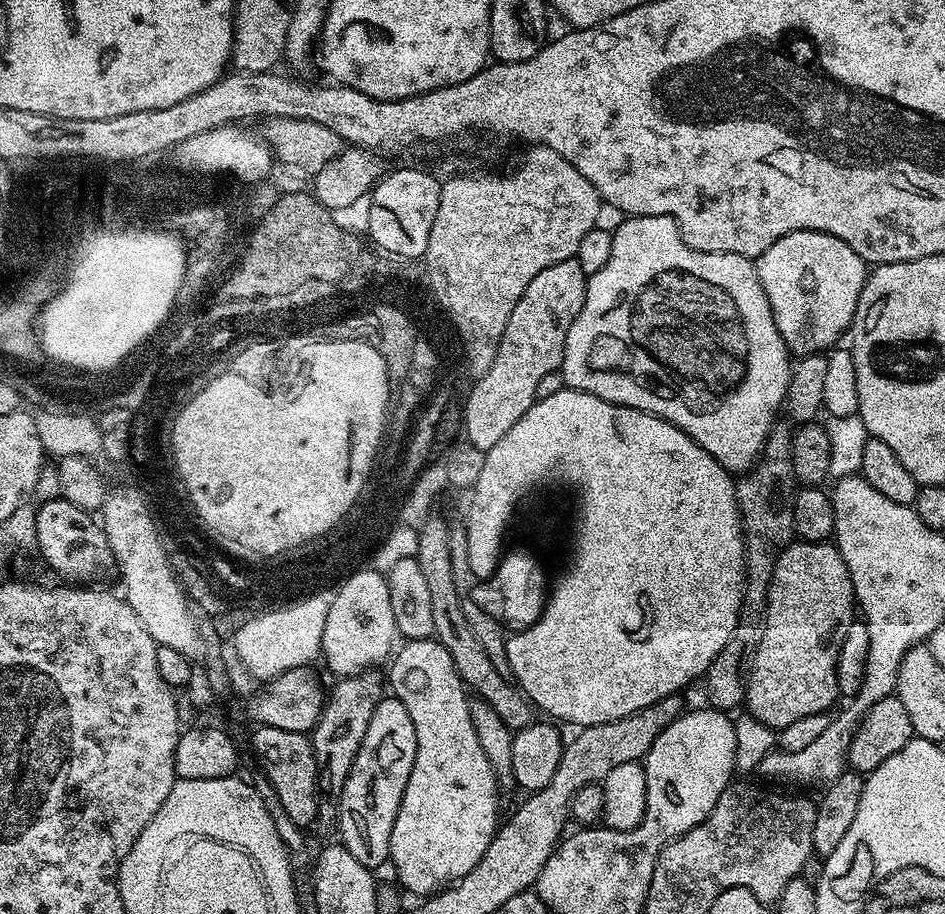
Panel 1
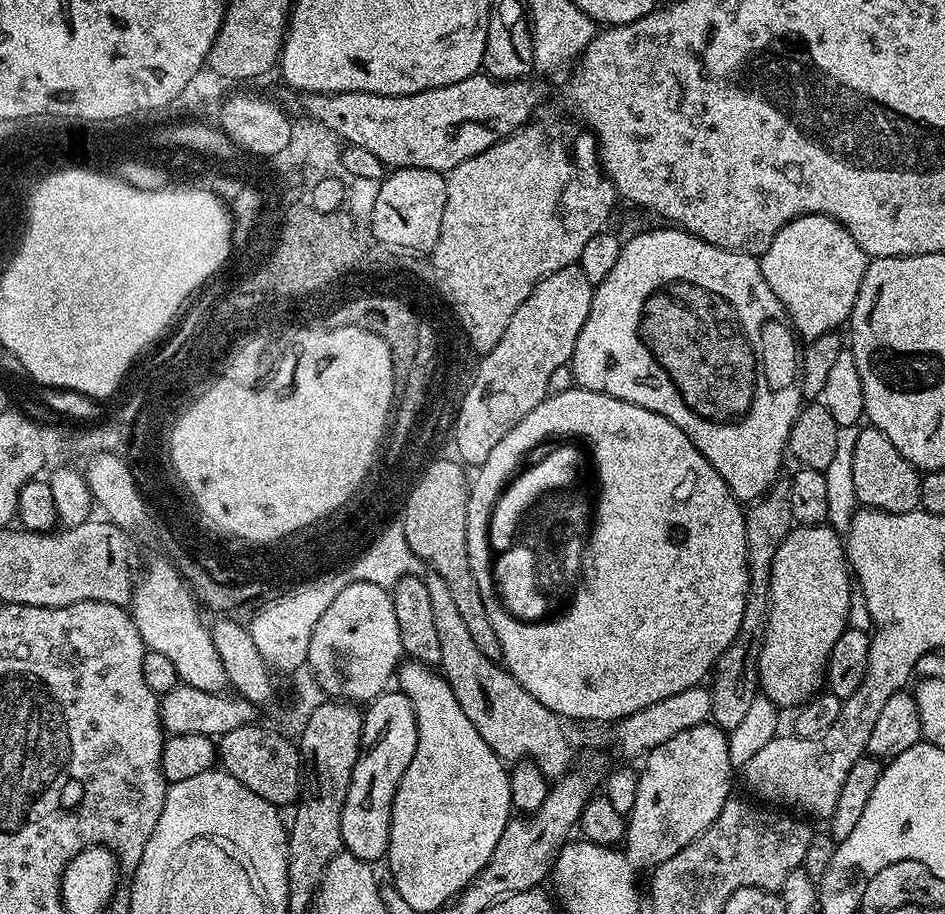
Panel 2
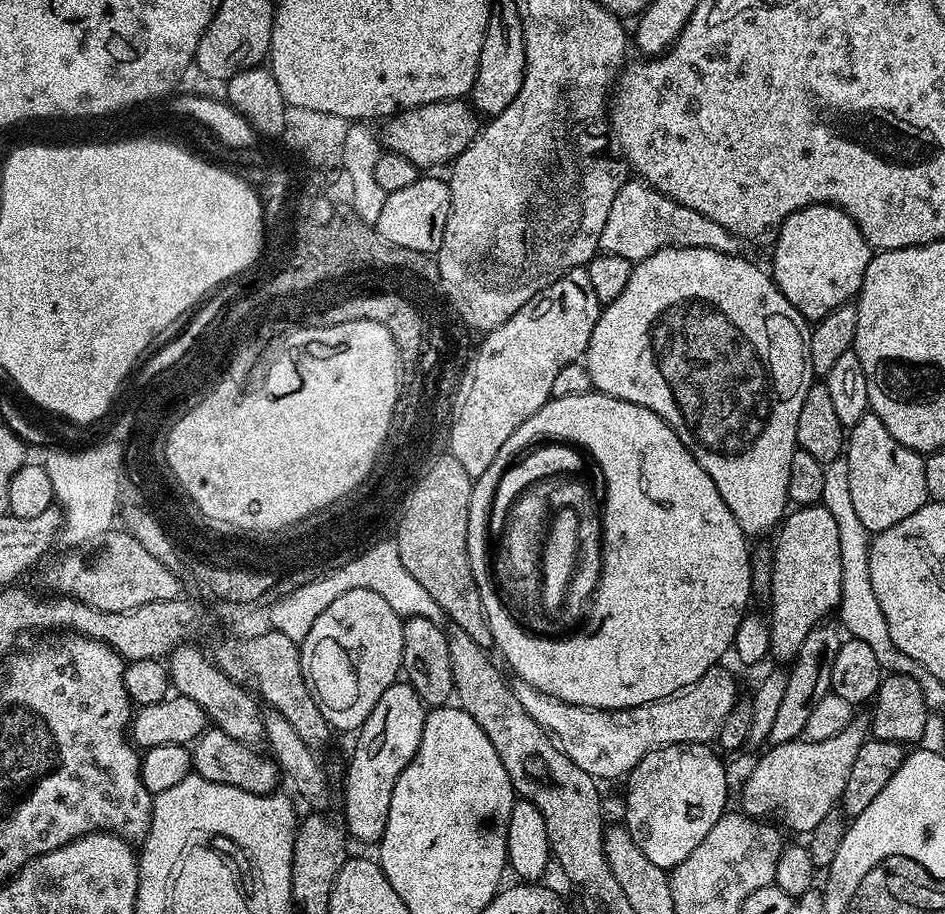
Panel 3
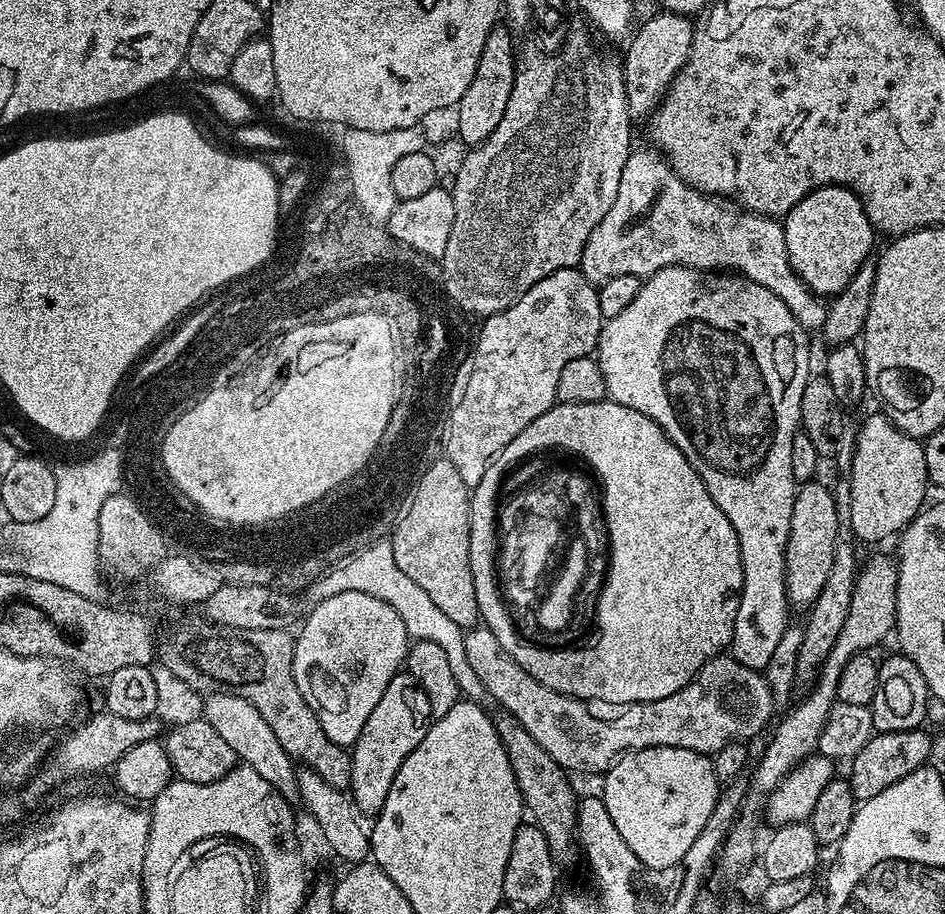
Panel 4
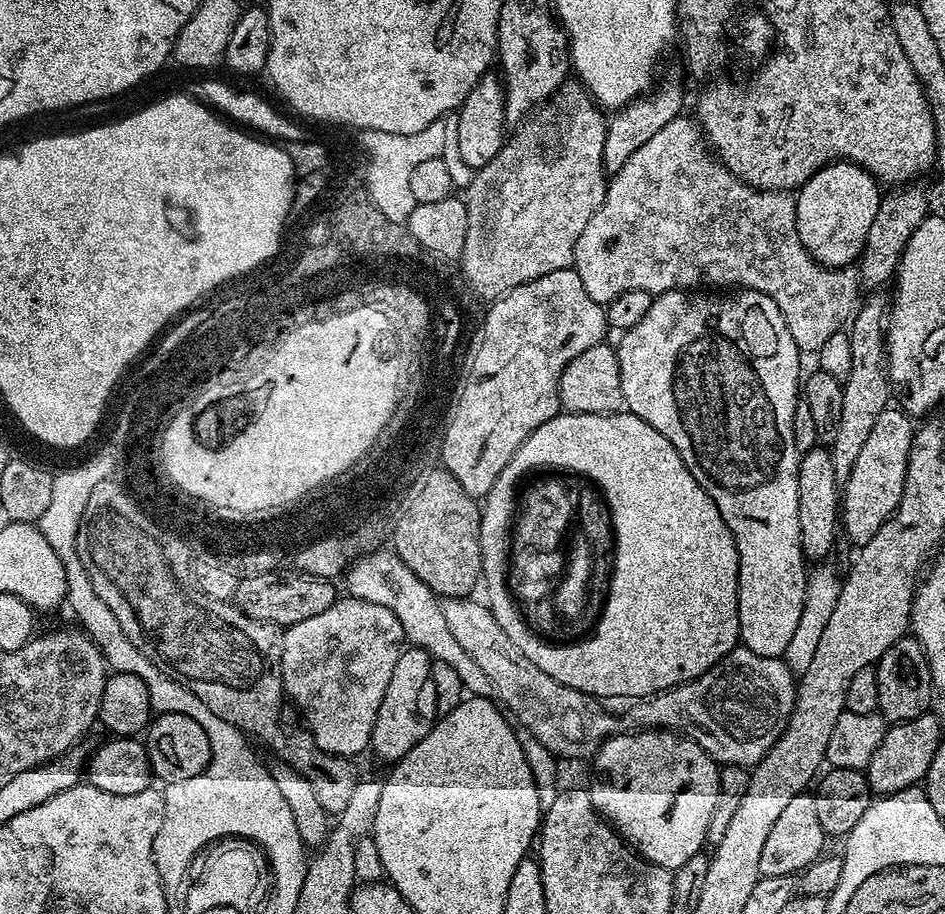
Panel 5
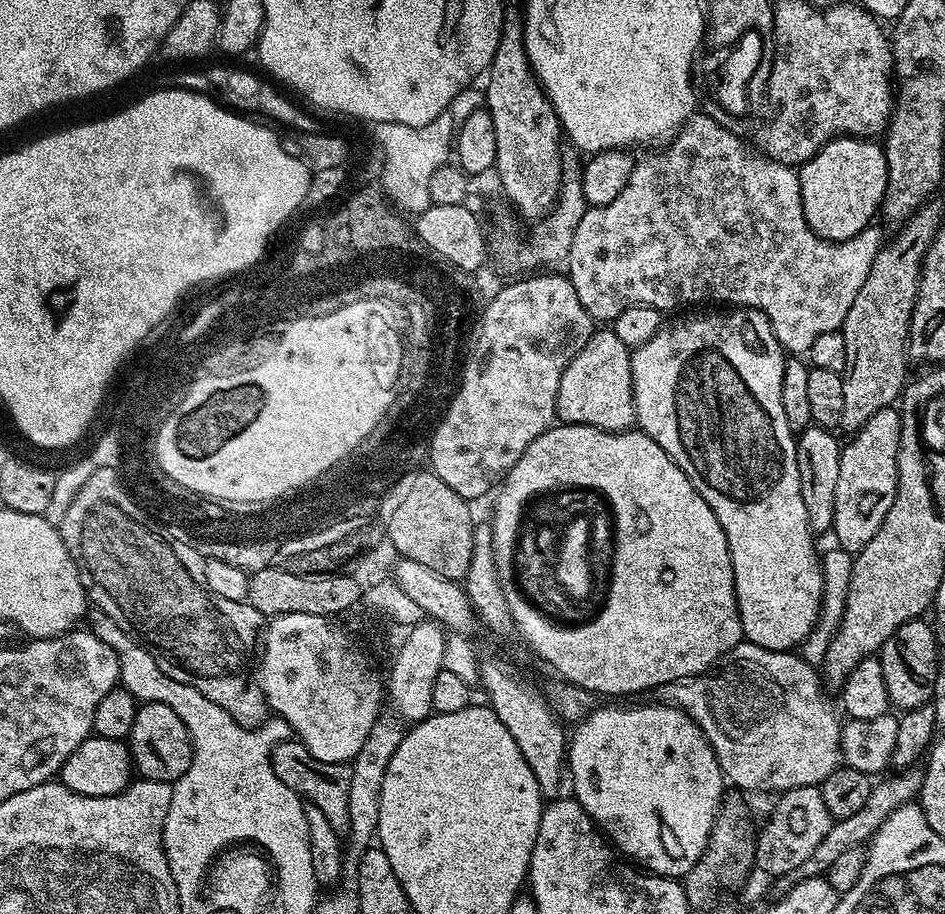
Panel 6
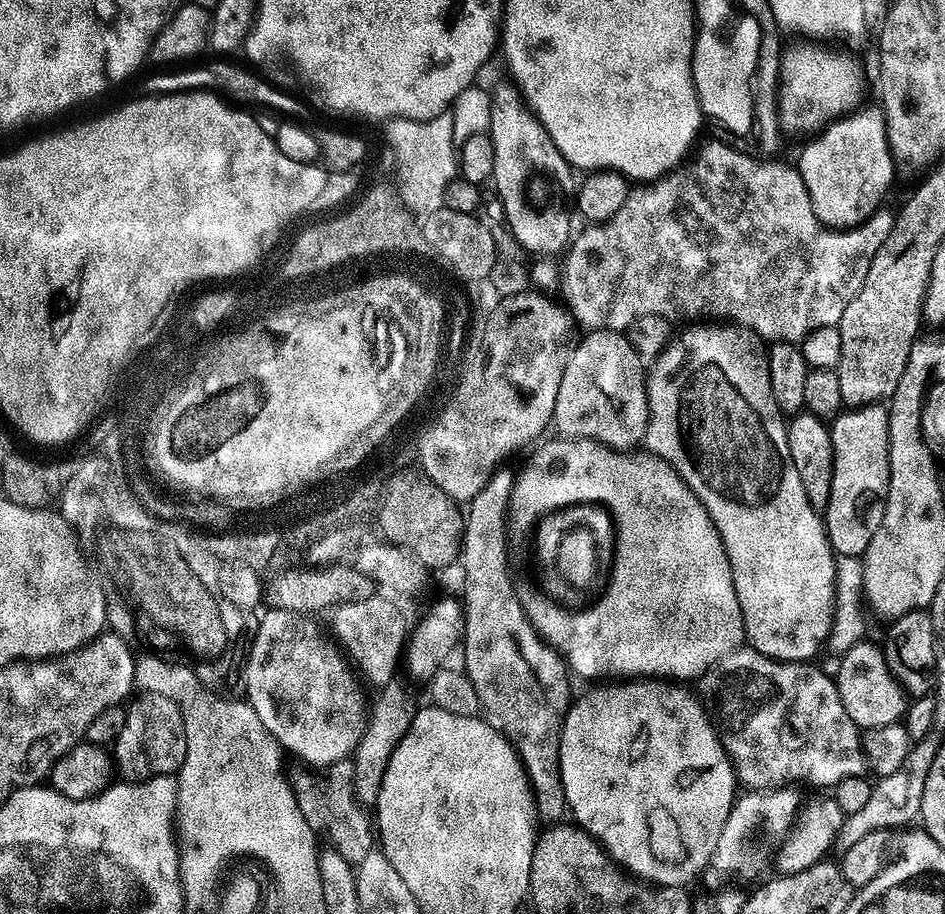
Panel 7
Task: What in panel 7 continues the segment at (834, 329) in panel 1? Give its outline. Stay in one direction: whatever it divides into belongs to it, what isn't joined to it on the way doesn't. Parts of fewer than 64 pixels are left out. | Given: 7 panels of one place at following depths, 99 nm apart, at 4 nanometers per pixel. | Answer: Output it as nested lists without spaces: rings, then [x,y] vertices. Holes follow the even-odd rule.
[[[876,106],[859,108],[832,120],[819,135],[809,139],[812,141],[800,152],[798,161],[800,177],[802,182],[806,182],[814,214],[818,214],[818,218],[828,228],[855,228],[863,220],[868,220],[875,214],[877,208],[885,203],[884,195],[892,184],[894,157],[888,148],[884,114]]]

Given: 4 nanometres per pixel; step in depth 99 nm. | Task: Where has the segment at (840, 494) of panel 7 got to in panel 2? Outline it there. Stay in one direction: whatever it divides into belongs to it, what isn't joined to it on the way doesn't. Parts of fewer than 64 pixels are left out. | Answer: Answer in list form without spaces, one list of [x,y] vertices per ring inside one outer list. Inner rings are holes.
[[[871,426],[860,428],[858,442],[854,442],[854,494],[857,501],[865,509],[871,510],[877,508],[890,514],[902,514],[903,512],[914,512],[920,508],[920,478],[921,473],[898,450],[894,450],[894,442],[882,434],[882,430]]]

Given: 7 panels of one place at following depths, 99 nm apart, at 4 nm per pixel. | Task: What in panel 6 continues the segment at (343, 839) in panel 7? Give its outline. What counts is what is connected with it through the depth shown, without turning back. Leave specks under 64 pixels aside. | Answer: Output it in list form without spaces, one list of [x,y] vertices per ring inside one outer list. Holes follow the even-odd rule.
[[[289,738],[281,742],[273,743],[272,765],[274,774],[278,774],[281,782],[286,782],[290,790],[294,790],[308,804],[313,804],[326,814],[326,822],[334,826],[334,830],[343,833],[348,827],[348,815],[350,814],[350,778],[352,769],[348,764],[331,764],[330,762],[318,762],[310,750],[295,738]]]

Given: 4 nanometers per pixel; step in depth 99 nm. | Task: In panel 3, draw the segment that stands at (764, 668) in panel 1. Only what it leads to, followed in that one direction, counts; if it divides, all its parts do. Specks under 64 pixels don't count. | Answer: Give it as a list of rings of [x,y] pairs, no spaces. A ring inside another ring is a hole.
[[[821,502],[792,511],[785,515],[775,533],[770,597],[772,616],[768,626],[771,655],[786,662],[798,654],[806,636],[825,623],[831,612],[833,615],[839,609],[842,594],[842,550],[838,542],[838,525],[830,510]]]

